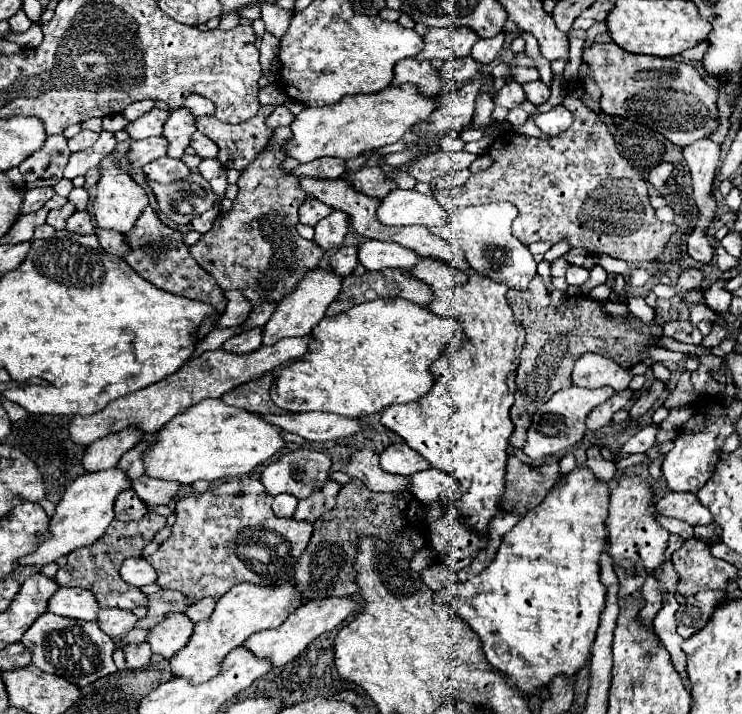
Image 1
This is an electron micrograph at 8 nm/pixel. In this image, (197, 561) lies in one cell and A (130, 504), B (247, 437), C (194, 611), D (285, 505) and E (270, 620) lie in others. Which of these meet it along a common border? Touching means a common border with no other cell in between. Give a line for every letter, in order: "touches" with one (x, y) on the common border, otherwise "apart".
A: apart
B: touches (229, 478)
C: touches (203, 598)
D: touches (275, 514)
E: touches (254, 584)

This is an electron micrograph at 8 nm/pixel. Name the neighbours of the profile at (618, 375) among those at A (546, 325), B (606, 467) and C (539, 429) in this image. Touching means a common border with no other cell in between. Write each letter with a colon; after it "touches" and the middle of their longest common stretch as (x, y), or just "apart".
A: touches (598, 354)
B: apart
C: touches (595, 388)

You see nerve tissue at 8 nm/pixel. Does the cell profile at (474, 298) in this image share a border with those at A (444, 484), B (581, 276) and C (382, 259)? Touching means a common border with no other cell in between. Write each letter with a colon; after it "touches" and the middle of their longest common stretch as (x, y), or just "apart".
A: touches (451, 475)
B: apart
C: touches (415, 264)

